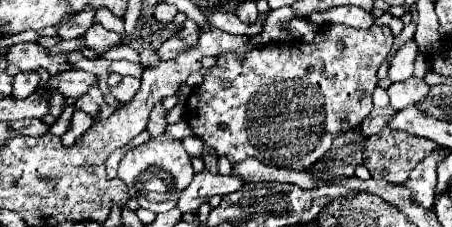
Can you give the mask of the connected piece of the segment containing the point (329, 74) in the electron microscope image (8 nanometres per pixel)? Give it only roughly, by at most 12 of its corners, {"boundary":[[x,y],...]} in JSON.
{"boundary":[[389,27],[221,55],[187,99],[231,163],[319,161],[371,113]]}

